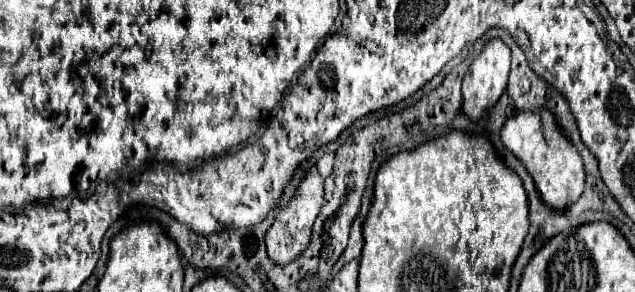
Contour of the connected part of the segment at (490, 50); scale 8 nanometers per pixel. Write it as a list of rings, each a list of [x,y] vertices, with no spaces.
[[[490,39],[482,53],[474,59],[474,63],[470,65],[470,71],[464,77],[464,85],[462,85],[462,111],[472,119],[478,121],[486,109],[490,109],[500,95],[506,91],[506,83],[508,83],[508,71],[510,71],[510,49],[504,45],[502,39]]]

